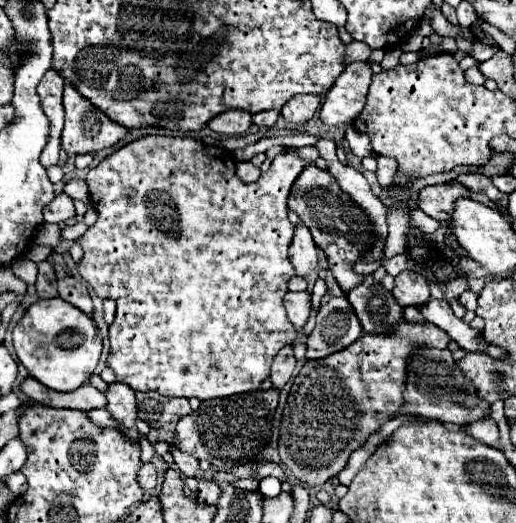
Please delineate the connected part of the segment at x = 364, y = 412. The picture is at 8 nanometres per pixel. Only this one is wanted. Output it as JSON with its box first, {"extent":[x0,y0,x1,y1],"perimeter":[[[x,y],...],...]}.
{"extent":[278,322,448,486],"perimeter":[[[400,322],[388,334],[362,334],[354,344],[344,348],[342,352],[330,354],[320,360],[308,360],[300,374],[296,376],[292,390],[288,394],[282,422],[280,422],[280,438],[278,438],[278,454],[282,464],[306,486],[322,486],[330,478],[334,478],[348,462],[350,454],[364,446],[368,436],[378,430],[384,422],[390,420],[404,404],[402,392],[406,388],[406,364],[410,354],[418,348],[448,348],[448,334],[432,324],[412,324]]]}

